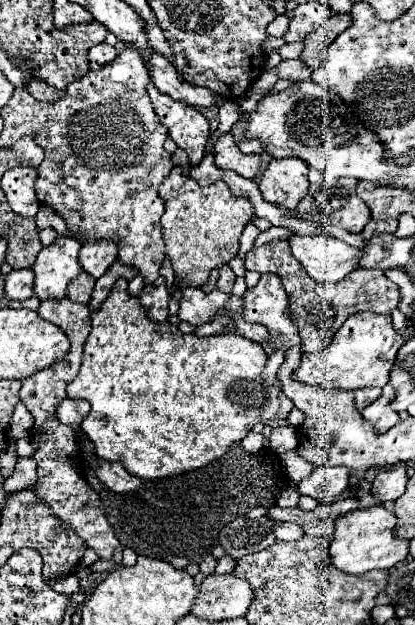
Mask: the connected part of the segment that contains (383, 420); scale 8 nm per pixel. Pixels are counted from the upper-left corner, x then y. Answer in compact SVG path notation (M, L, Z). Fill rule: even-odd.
M389 384L383 388L383 394L363 410L363 418L369 422L375 422L377 432L387 432L391 426L395 426L399 422L399 412L391 410L389 404L395 398L395 388L391 388Z

